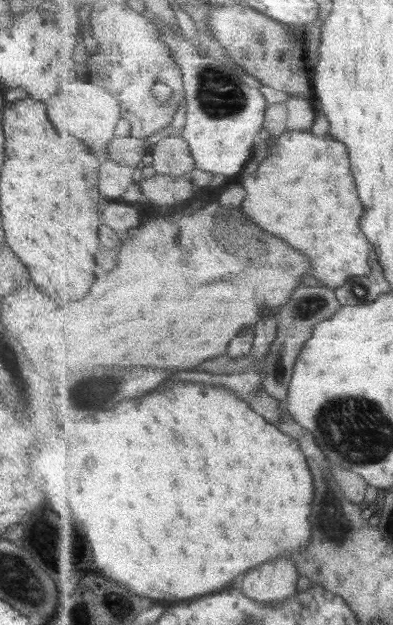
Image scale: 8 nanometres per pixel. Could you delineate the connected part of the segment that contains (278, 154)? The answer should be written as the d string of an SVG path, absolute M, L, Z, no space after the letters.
M287 130L278 138L269 141L269 155L260 162L259 170L251 176L242 179L242 185L247 196L242 204L242 210L255 224L265 228L267 232L283 238L299 252L307 254L313 262L314 278L331 289L343 286L352 276L362 279L371 274L369 256L373 252L373 245L359 226L359 218L363 214L363 204L357 196L354 172L351 172L350 151L348 146L339 139L317 137L309 132Z

